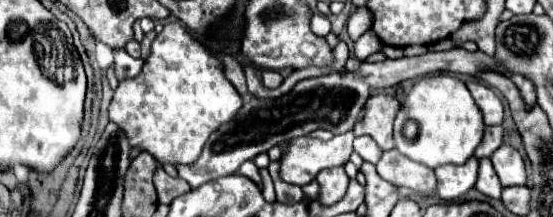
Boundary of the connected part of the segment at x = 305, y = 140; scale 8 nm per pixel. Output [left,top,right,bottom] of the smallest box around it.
[280,131,352,185]

